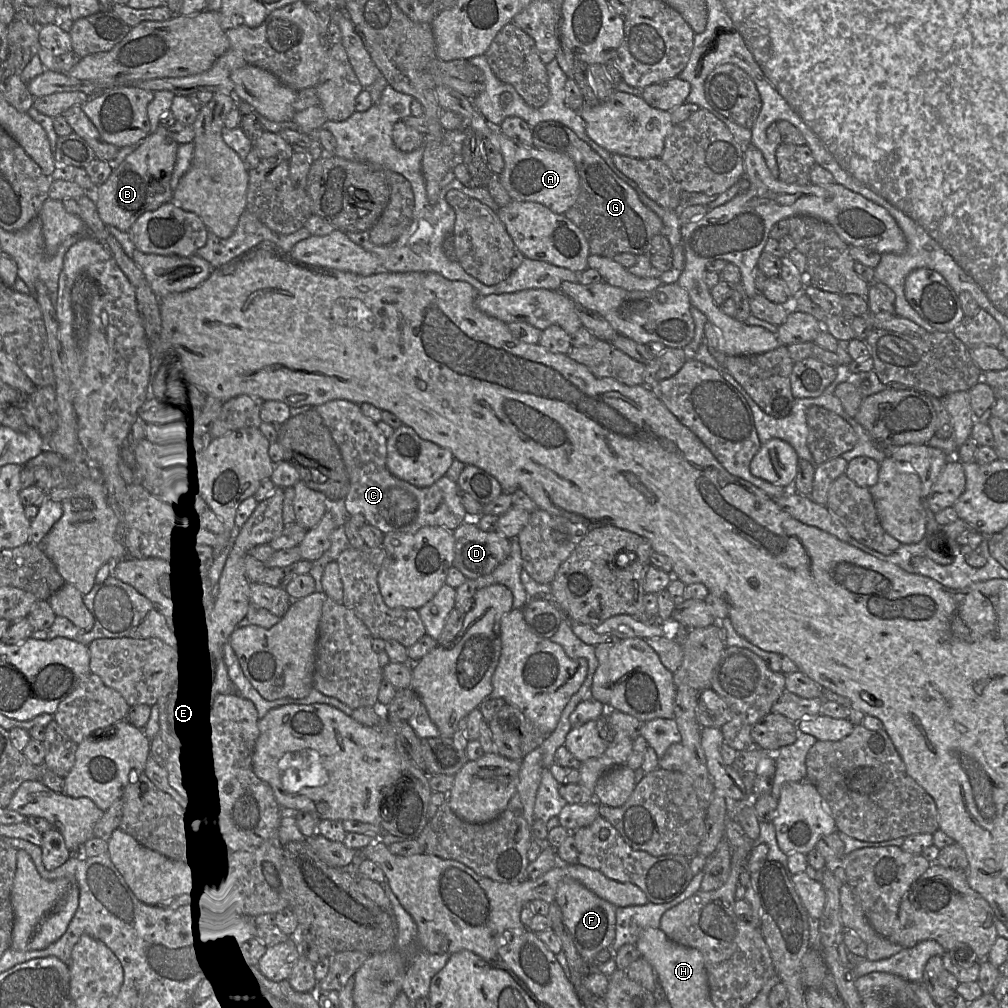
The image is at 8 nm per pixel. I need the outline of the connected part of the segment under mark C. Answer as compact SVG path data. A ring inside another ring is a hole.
M336 399L312 407L328 427L348 472L350 488L344 504L349 515L361 514L366 524L376 527L383 534L414 533L427 526L454 531L469 519L461 503L461 489L446 476L429 487L418 488L390 473L386 466L387 438L376 423L362 413L358 404Z

